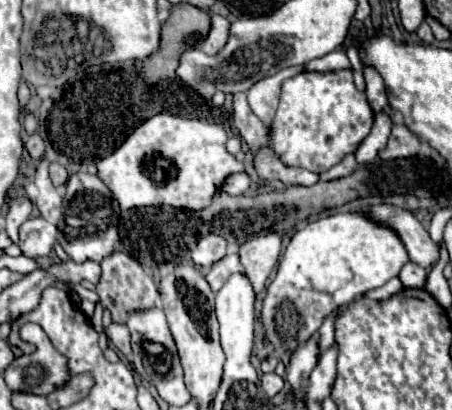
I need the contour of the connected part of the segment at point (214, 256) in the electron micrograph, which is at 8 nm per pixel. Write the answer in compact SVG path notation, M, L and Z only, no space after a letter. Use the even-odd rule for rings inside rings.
M206 235L198 241L196 249L192 251L192 259L196 265L208 269L216 261L220 261L226 255L226 239L220 235Z

